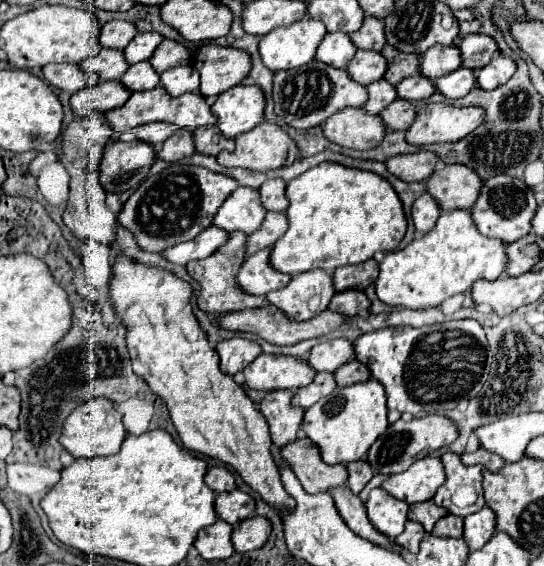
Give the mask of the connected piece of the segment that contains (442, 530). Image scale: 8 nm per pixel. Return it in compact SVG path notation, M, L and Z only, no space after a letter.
M444 516L442 520L436 522L432 536L442 536L442 538L462 538L462 518L460 516Z

